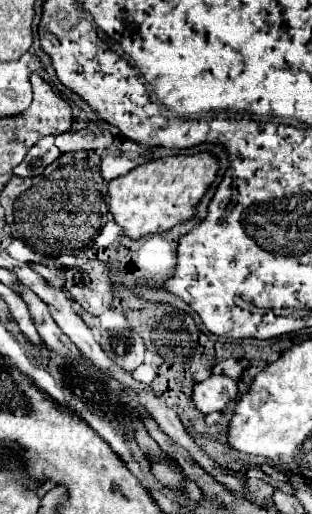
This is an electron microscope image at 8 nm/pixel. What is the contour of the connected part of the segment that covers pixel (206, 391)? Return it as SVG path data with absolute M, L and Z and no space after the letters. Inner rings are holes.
M210 375L206 381L196 383L192 391L192 401L198 411L204 415L222 411L230 401L234 401L238 395L238 381L226 377L226 375Z

